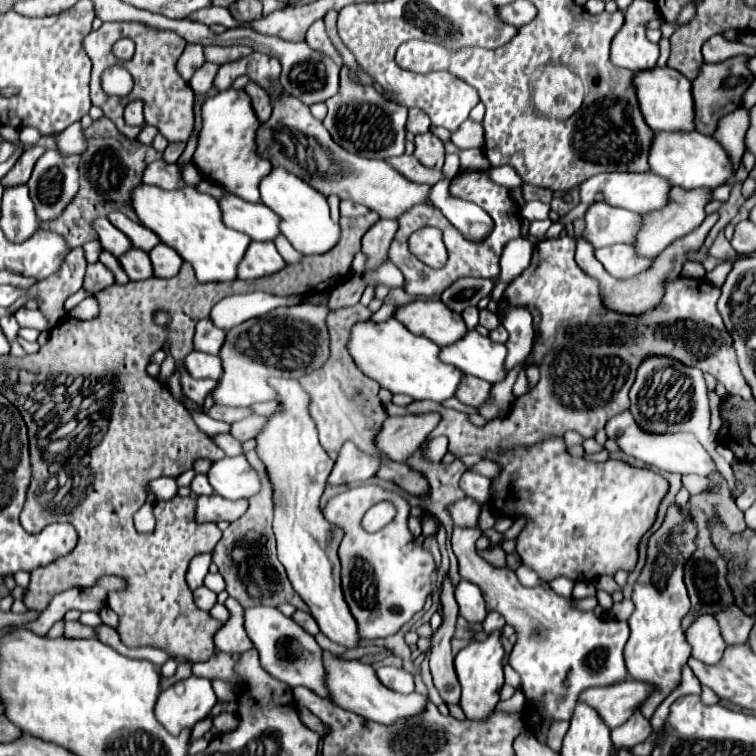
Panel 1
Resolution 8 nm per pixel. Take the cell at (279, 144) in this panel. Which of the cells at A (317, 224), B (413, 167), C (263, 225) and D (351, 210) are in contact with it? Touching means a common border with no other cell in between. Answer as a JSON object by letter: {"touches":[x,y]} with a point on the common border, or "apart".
{"A":{"touches":[302,179]},"B":{"touches":[404,176]},"C":"apart","D":{"touches":[357,202]}}

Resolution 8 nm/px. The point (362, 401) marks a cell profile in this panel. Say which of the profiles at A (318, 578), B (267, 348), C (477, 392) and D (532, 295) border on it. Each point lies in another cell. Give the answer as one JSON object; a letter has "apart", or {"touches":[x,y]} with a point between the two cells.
{"A":{"touches":[312,419]},"B":{"touches":[329,348]},"C":"apart","D":{"touches":[384,410]}}

